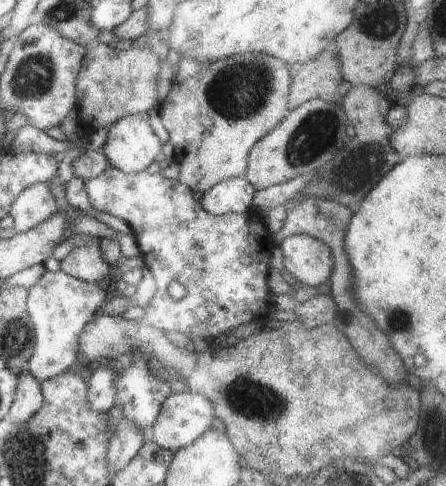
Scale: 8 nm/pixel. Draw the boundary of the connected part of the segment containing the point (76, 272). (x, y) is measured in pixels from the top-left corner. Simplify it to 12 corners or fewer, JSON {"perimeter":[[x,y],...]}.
{"perimeter":[[89,237],[61,262],[69,277],[98,285],[111,267],[100,238]]}

